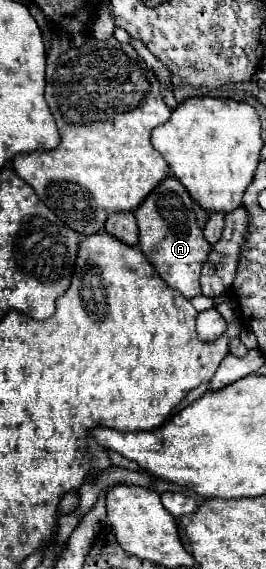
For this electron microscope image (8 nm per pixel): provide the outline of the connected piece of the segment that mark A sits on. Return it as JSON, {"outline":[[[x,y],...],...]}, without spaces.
{"outline":[[[166,176],[156,190],[152,190],[144,202],[134,210],[140,240],[138,246],[146,254],[146,258],[154,264],[156,272],[164,282],[176,290],[180,290],[188,300],[200,296],[200,270],[210,254],[210,242],[206,242],[202,228],[198,226],[194,200],[182,182],[174,176]]]}

